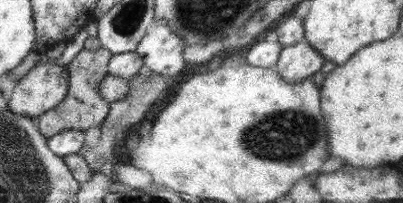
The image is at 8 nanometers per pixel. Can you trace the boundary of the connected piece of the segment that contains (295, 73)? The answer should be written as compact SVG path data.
M306 41L284 47L275 66L277 74L289 84L311 79L326 63L321 53L315 51Z

